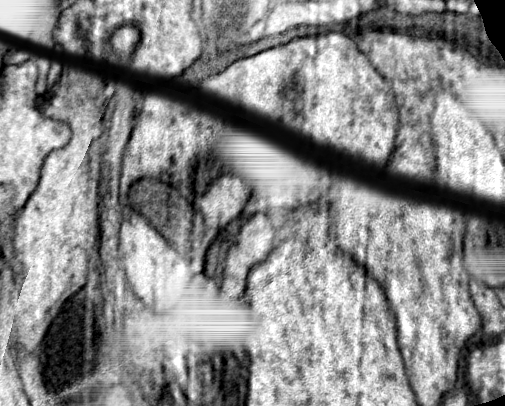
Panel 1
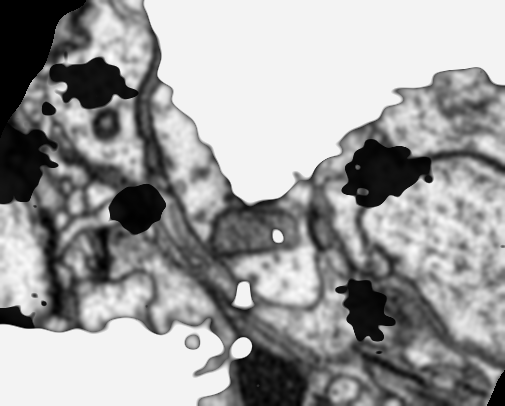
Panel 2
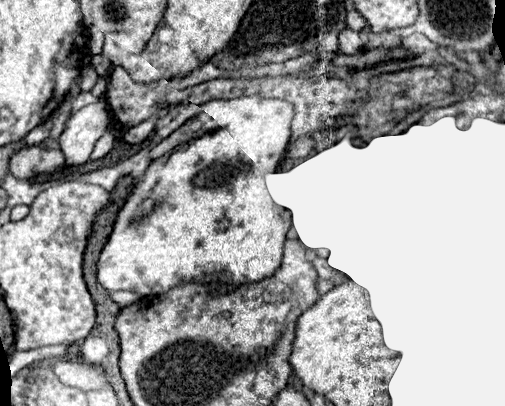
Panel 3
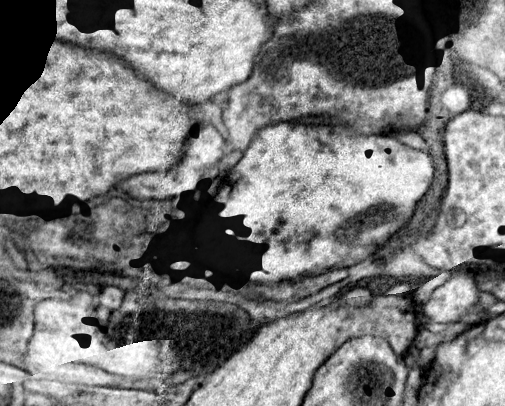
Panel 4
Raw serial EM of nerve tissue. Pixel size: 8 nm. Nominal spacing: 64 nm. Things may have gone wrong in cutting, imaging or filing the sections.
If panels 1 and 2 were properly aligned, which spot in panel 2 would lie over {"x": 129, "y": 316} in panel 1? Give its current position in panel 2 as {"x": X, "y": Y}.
{"x": 293, "y": 329}

